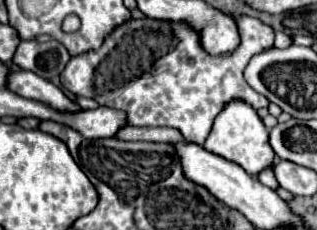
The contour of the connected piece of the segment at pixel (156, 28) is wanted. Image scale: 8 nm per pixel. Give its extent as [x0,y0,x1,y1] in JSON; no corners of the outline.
[61,16,273,146]

